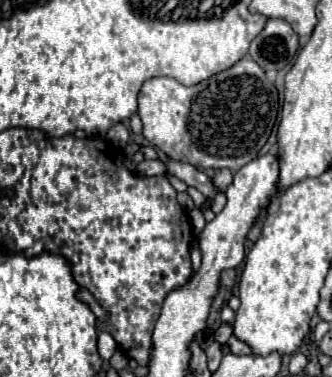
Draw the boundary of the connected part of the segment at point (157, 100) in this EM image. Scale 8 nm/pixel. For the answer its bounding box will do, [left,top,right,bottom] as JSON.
[139,56,279,172]

